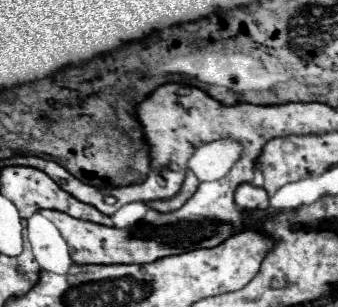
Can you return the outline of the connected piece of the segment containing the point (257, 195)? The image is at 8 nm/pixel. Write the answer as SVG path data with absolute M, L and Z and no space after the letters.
M244 183L236 189L234 201L242 211L258 211L268 209L268 195L262 187L254 187L250 183Z

